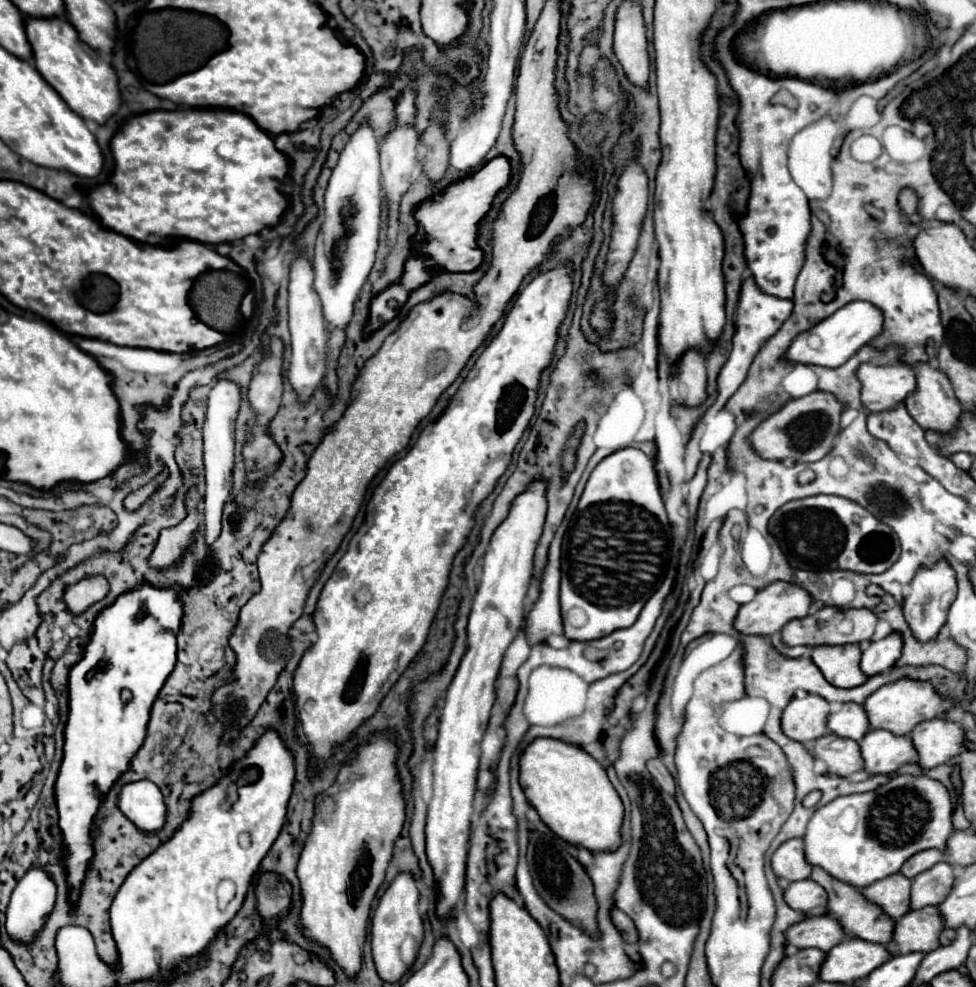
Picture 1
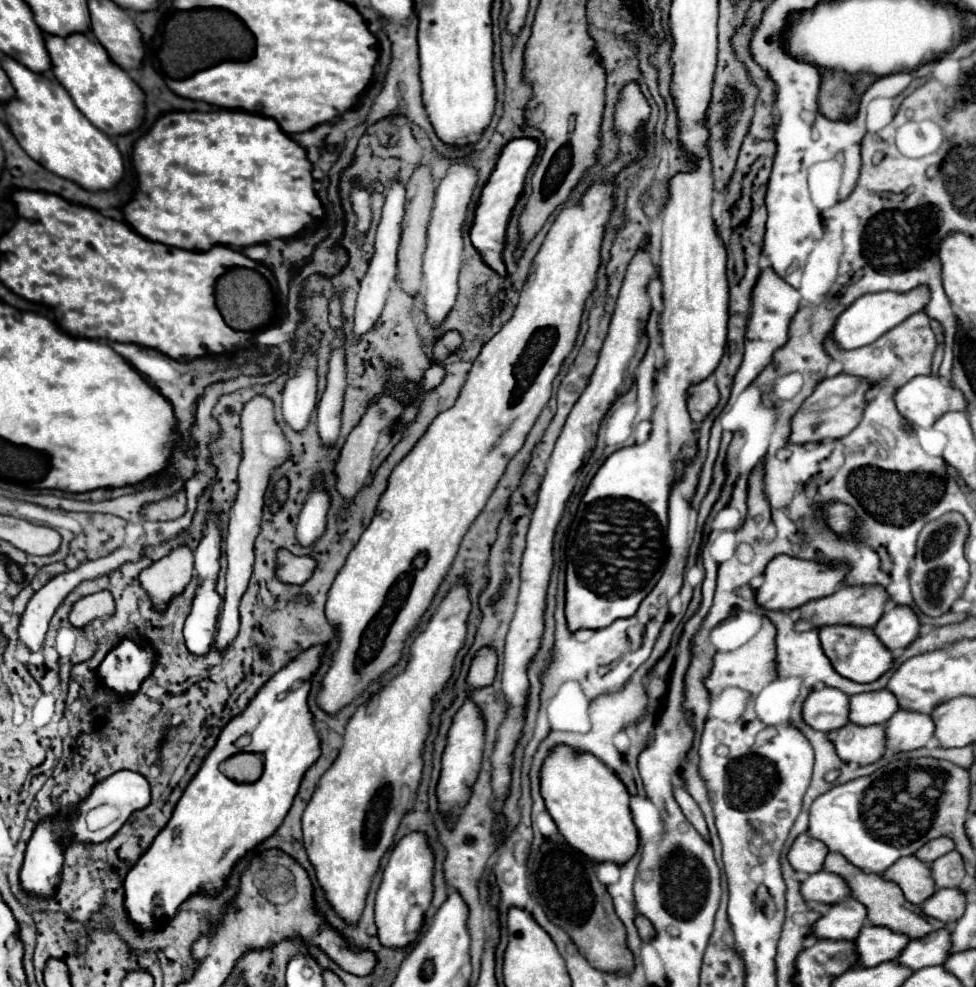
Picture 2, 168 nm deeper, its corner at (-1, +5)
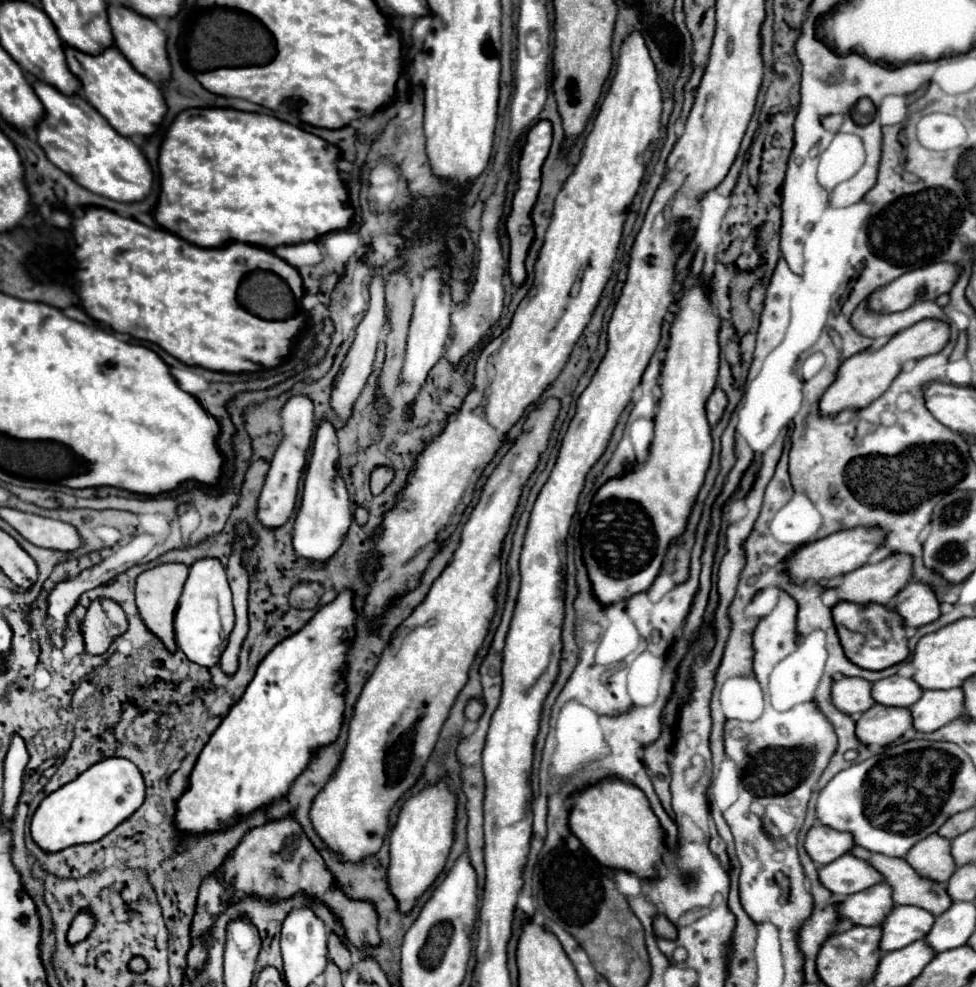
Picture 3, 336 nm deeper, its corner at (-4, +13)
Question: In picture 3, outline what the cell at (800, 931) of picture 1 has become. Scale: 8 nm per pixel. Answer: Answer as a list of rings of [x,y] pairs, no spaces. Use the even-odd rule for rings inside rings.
[[[885,882],[851,894],[839,904],[839,916],[861,926],[879,926],[895,906],[891,894],[893,890]]]

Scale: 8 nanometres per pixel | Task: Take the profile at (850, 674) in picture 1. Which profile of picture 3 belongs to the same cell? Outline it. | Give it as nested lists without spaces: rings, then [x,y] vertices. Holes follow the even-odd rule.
[[[839,602],[837,606],[833,606],[833,620],[837,626],[845,656],[853,664],[865,670],[885,670],[909,658],[903,618],[889,606],[875,604],[875,602],[869,602],[869,604]]]

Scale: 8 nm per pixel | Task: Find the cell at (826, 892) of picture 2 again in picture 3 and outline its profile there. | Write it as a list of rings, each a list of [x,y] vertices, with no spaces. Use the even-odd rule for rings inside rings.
[[[849,852],[819,868],[819,878],[833,894],[855,894],[883,882],[883,874],[879,870]]]

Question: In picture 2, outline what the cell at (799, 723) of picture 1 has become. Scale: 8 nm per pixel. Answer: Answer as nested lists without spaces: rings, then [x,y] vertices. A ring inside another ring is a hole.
[[[818,688],[808,694],[802,704],[804,722],[820,732],[832,732],[846,726],[848,720],[848,696],[836,688]]]

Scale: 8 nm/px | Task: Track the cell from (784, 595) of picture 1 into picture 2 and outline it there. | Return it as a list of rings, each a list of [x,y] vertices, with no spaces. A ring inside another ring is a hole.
[[[776,556],[764,572],[764,584],[758,588],[756,592],[756,602],[760,608],[764,610],[794,610],[804,606],[806,602],[830,596],[838,590],[838,586],[842,584],[844,578],[844,568],[832,570],[824,564],[816,564],[816,562],[806,562],[800,558],[792,558],[792,556]]]

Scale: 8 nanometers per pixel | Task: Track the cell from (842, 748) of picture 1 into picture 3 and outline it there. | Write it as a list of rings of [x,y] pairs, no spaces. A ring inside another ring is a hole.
[[[875,704],[857,720],[857,736],[867,746],[879,744],[887,746],[903,736],[905,730],[913,726],[913,716],[909,708]]]

